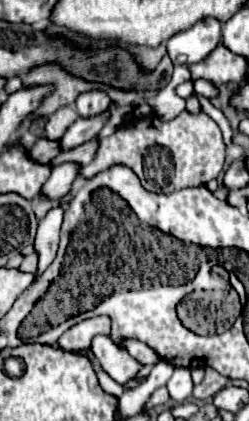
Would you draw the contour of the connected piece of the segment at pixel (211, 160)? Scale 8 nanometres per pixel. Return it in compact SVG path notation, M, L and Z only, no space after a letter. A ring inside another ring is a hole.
M184 110L178 118L170 122L164 122L158 116L144 120L126 120L112 136L100 140L92 162L82 166L80 176L94 178L94 174L100 174L110 166L122 164L138 176L140 184L148 192L170 194L176 190L202 186L208 180L216 178L224 166L224 154L226 144L222 140L218 124L204 112L194 116Z

